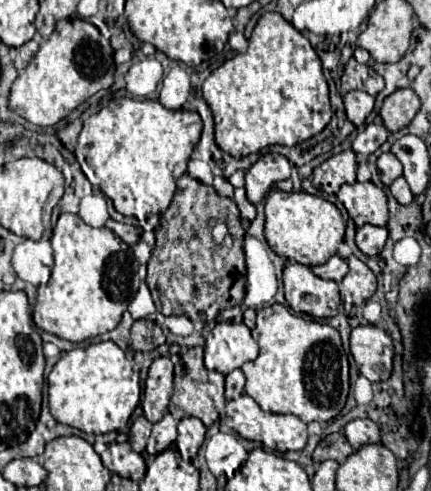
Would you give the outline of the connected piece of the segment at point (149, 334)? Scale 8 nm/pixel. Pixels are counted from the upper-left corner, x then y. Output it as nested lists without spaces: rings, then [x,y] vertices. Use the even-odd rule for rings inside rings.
[[[140,319],[140,321],[134,321],[132,325],[132,331],[130,331],[130,347],[134,351],[152,351],[156,349],[164,339],[160,335],[160,329],[154,321],[148,321],[148,319]]]

